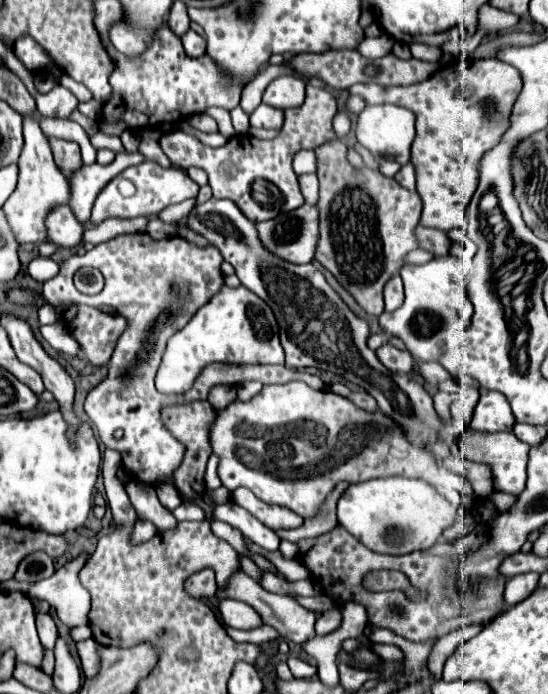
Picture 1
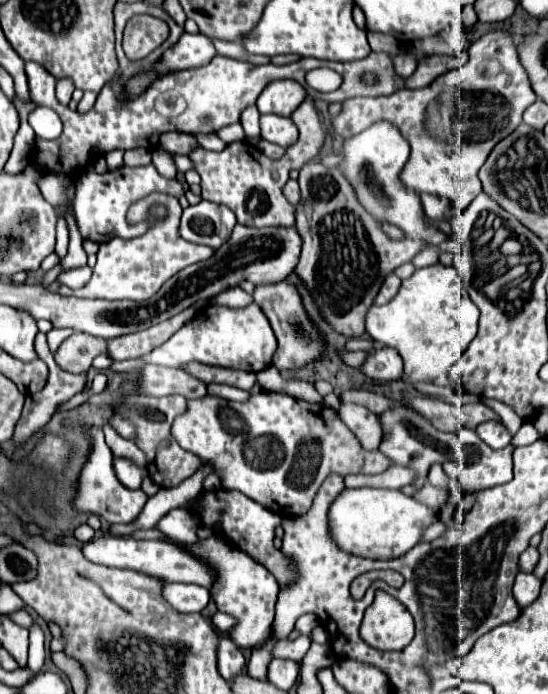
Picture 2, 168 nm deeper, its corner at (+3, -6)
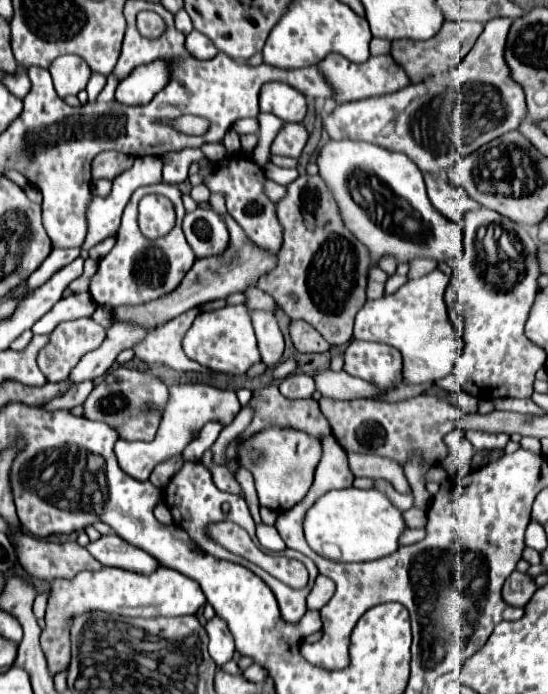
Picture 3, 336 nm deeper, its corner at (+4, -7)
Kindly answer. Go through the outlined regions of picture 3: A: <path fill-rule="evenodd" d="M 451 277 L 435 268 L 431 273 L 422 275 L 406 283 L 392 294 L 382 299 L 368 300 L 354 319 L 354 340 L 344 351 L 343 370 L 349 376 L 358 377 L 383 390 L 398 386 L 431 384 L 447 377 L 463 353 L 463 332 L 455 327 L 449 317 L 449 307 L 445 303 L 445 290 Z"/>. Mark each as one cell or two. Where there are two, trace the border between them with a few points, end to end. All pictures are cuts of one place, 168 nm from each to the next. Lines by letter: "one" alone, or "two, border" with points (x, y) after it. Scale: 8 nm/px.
A: two, border (354, 339), (391, 344), (398, 351), (402, 362), (398, 384)

